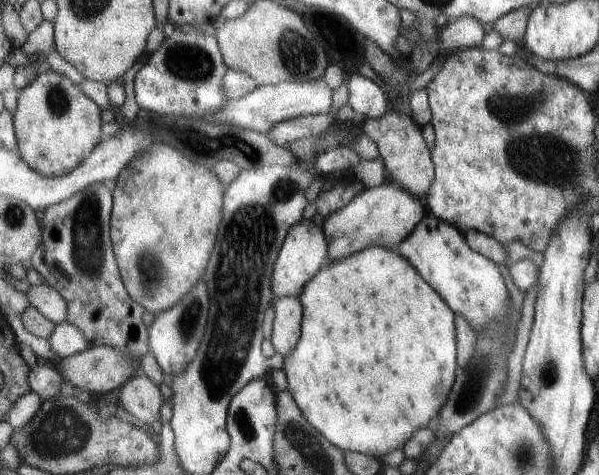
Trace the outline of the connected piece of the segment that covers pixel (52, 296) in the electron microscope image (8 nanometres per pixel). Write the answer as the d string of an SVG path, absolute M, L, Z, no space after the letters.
M45 283L33 286L27 295L29 295L29 301L33 303L33 306L44 315L47 315L55 324L69 322L71 303L51 285Z

